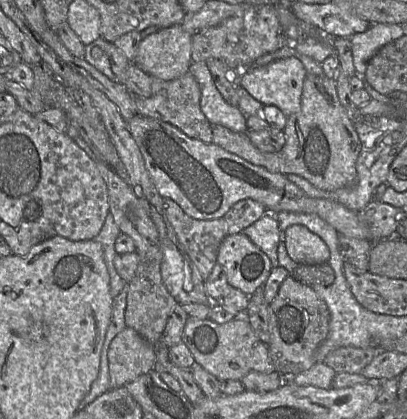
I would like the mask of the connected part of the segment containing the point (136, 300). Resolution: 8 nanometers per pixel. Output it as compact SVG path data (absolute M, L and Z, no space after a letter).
M97 160L97 166L107 187L110 214L120 232L132 238L138 254L135 275L126 285L125 324L155 347L161 341L168 320L177 305L162 281L159 233L131 186L101 161Z

